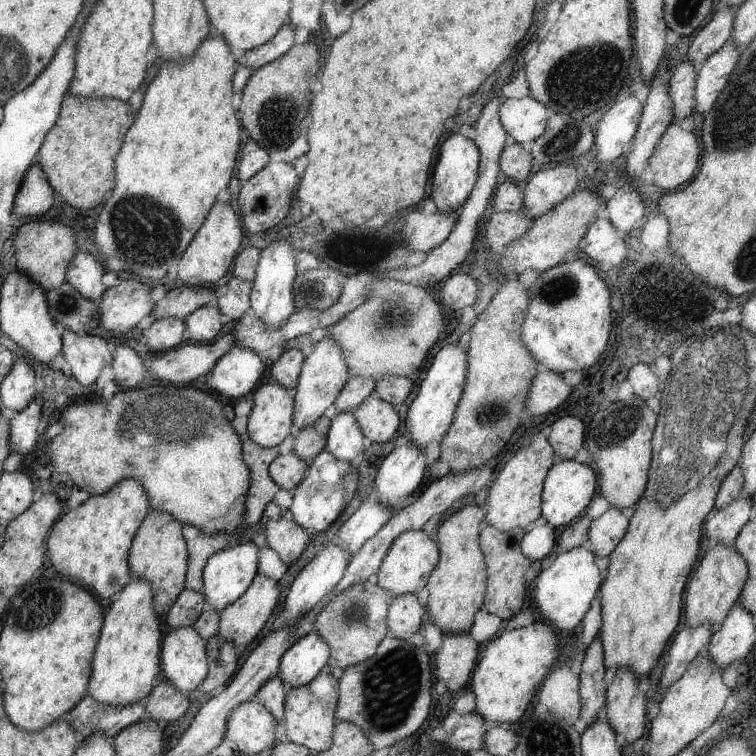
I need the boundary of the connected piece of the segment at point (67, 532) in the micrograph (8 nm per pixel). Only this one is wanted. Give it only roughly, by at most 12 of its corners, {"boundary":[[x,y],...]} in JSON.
{"boundary":[[134,478],[51,530],[49,563],[108,603],[150,511]]}

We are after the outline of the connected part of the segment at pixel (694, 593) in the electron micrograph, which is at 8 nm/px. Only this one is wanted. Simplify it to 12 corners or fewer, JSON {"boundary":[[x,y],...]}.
{"boundary":[[707,545],[686,592],[685,626],[718,632],[739,602],[748,564]]}

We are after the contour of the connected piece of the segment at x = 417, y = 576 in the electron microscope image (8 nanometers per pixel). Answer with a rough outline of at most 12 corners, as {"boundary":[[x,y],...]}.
{"boundary":[[404,532],[382,560],[378,584],[396,595],[426,588],[438,548]]}

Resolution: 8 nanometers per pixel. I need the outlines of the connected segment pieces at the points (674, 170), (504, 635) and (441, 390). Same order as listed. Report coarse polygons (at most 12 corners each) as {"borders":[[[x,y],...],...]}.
{"borders":[[[664,130],[649,162],[654,185],[690,183],[701,165],[694,132]],[[540,619],[486,644],[476,714],[517,724],[558,662]],[[443,346],[408,406],[406,434],[424,449],[454,425],[469,349]]]}

